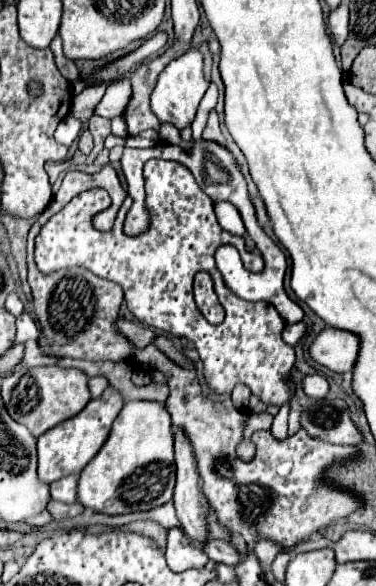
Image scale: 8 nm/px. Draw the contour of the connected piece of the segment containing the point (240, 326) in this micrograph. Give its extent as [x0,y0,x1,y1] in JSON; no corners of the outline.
[35,160,295,404]

